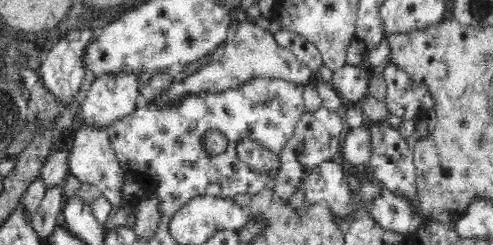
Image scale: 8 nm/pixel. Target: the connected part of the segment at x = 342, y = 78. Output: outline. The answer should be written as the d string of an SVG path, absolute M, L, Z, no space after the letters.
M345 65L333 72L331 86L335 88L341 100L352 105L367 96L367 68L355 65Z

